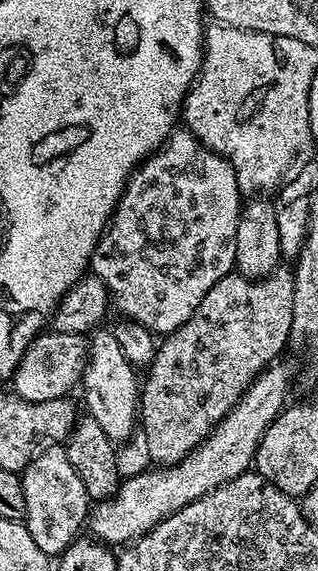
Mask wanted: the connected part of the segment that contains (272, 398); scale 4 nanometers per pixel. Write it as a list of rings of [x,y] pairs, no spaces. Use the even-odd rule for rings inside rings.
[[[282,364],[267,365],[236,407],[230,409],[224,420],[214,427],[185,460],[176,466],[154,467],[134,477],[125,478],[114,496],[97,502],[88,518],[88,529],[94,532],[91,534],[111,547],[133,543],[156,528],[166,517],[188,507],[188,503],[247,472],[254,464],[258,440],[277,419],[288,401],[286,396],[290,393],[290,381],[292,385],[294,373]]]

